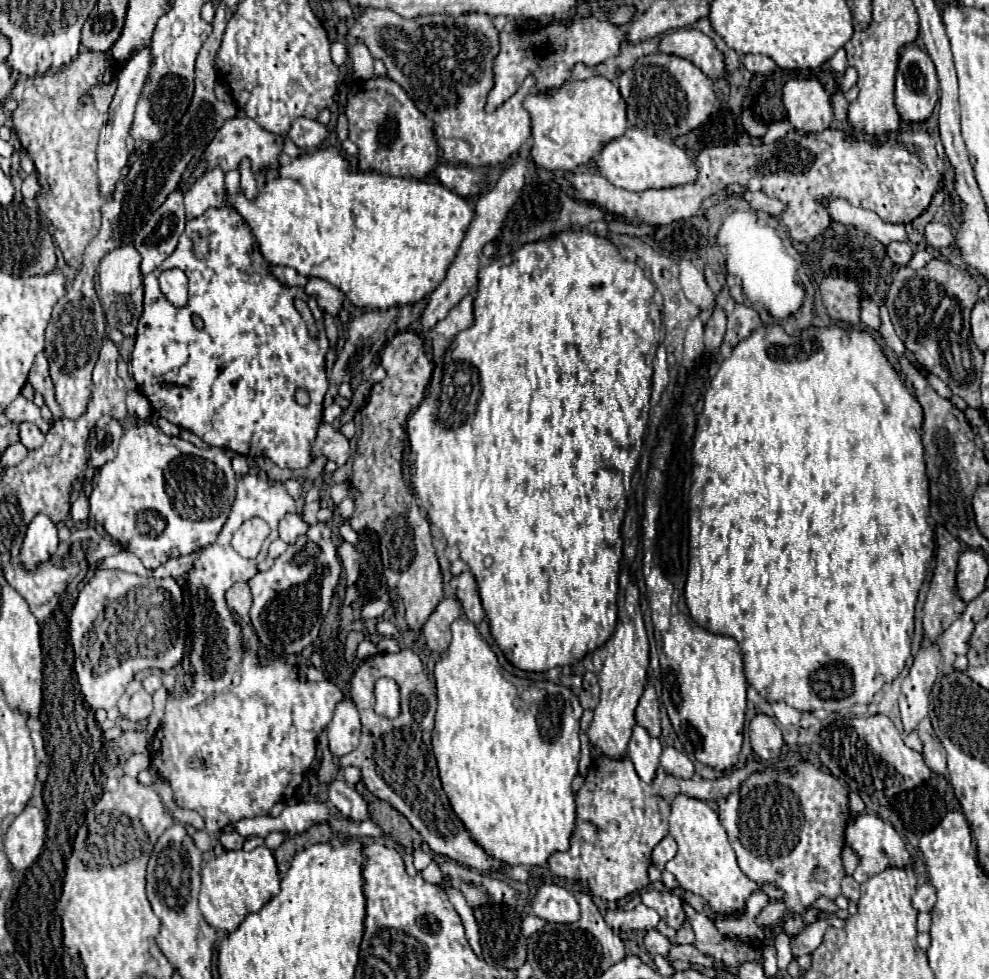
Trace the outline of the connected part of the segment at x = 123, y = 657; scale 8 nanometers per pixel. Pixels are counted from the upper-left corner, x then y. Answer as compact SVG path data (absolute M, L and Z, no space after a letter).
M96 569L79 592L70 615L74 670L84 699L92 709L112 709L126 683L144 669L170 671L180 663L186 641L182 589L172 577L140 577L120 569Z

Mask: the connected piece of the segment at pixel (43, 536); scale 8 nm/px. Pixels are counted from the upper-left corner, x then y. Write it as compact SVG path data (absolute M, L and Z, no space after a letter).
M40 513L28 525L24 545L20 551L20 561L26 569L32 569L40 561L48 561L48 557L56 553L56 547L58 547L58 527L48 515Z

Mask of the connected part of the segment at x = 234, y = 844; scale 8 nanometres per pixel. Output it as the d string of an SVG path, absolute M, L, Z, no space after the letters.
M235 831L222 832L219 841L226 850L240 850L243 847L244 838Z

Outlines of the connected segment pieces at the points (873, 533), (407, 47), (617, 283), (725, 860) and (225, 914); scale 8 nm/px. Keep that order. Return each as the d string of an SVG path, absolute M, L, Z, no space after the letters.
M760 325L750 337L740 341L732 355L720 365L718 373L712 377L710 387L704 395L704 407L702 413L698 415L698 427L694 435L694 449L692 449L692 489L689 493L689 565L684 587L684 597L692 619L704 627L710 633L720 633L720 635L730 635L738 641L742 653L744 653L744 673L748 683L770 703L774 701L786 701L798 711L816 711L816 709L826 709L826 711L840 711L858 703L870 703L874 693L882 689L884 683L892 683L902 669L906 667L906 659L910 657L910 645L912 645L912 633L914 633L914 605L918 599L918 589L926 577L926 561L930 565L934 557L934 531L928 525L928 509L930 509L930 489L928 489L928 475L926 475L926 463L924 463L924 445L922 445L922 423L924 423L924 413L920 403L910 395L906 389L904 381L896 373L896 369L890 365L888 357L884 355L882 347L876 343L872 333L862 331L862 329L844 329L838 325L830 327L806 327L798 335L788 335L780 325Z
M364 9L364 13L354 21L350 27L350 35L362 39L374 59L382 59L388 71L388 77L396 81L416 103L416 107L434 121L436 125L436 141L442 149L446 161L464 163L468 167L484 167L496 165L506 161L512 153L516 153L532 133L530 113L522 107L524 97L536 85L532 75L526 77L522 87L504 101L496 111L488 113L486 101L488 93L494 87L494 59L500 53L500 39L498 29L494 27L492 19L484 13L464 13L464 15L422 15L414 19L404 19L388 9Z
M562 231L546 241L534 241L534 243L526 243L522 245L518 251L500 257L496 261L492 261L488 267L482 267L478 273L478 291L474 297L474 323L472 327L468 327L466 331L460 331L456 335L456 339L452 341L452 345L448 347L446 355L442 361L438 361L438 365L434 367L432 373L432 381L428 385L426 397L420 403L420 407L412 413L412 417L408 419L408 441L410 441L410 449L414 453L414 473L412 473L412 487L416 497L422 501L422 507L428 513L428 519L432 525L436 525L446 543L448 545L456 545L460 549L460 557L468 563L470 573L476 577L478 589L480 589L480 597L482 597L482 605L490 623L490 631L498 643L498 647L504 651L504 655L508 657L508 661L512 665L516 665L518 669L524 671L548 671L552 667L562 667L562 665L572 665L574 661L582 659L586 653L594 651L596 647L604 645L606 639L612 635L614 625L616 625L616 593L618 593L618 573L620 573L620 563L623 557L623 540L621 539L620 527L622 527L622 519L624 513L628 508L628 495L631 488L631 481L634 471L637 467L637 462L642 448L642 433L646 429L648 423L648 411L650 411L650 395L652 395L652 359L656 355L656 350L659 345L658 327L662 325L662 315L658 305L652 301L656 293L656 287L652 283L652 279L646 275L646 271L636 263L636 261L626 261L618 247L606 239L606 237L598 237L594 233L588 231Z
M682 793L676 795L670 813L670 835L678 843L678 853L672 861L666 863L666 869L676 877L682 889L704 897L714 911L742 911L748 895L754 889L760 889L760 885L748 879L738 867L736 855L726 839L726 829L722 827L718 815L708 807L706 801Z
M256 847L254 851L224 851L222 855L206 861L202 869L200 911L204 919L218 931L236 931L244 917L258 911L280 891L280 875L274 855L268 847Z

